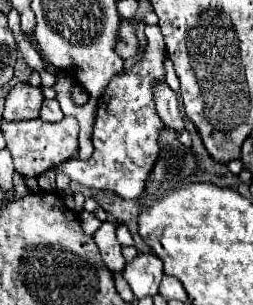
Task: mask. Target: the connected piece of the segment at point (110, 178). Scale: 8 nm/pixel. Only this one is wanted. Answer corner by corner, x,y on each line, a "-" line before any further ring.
145,25
147,35
147,49
143,59
133,65
131,71
123,71
117,75
99,97
95,129
93,129
93,157
89,161
69,161
65,165
57,165
55,173
65,173
71,181
89,187
89,189
103,189
117,193
123,199
139,199
145,187
145,179
159,155
157,137
159,131
165,127
159,119
155,105
153,105
153,83
165,77
163,69
163,53
165,43
159,25

